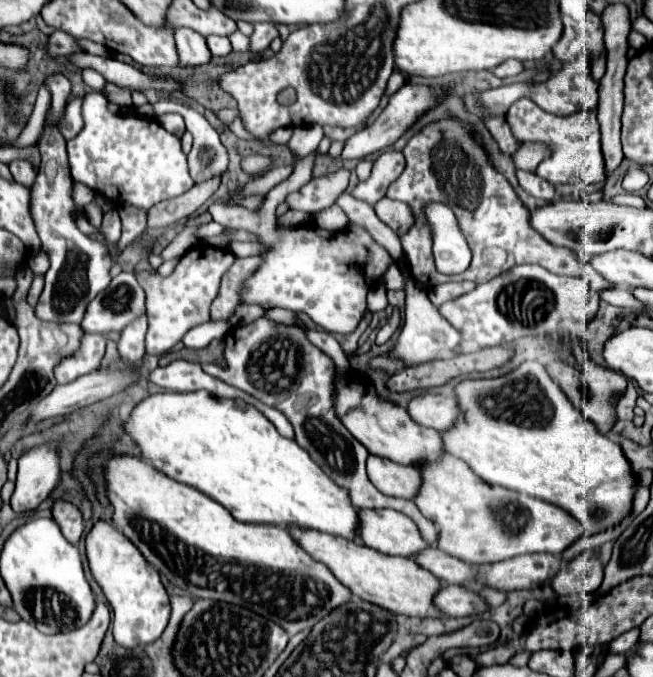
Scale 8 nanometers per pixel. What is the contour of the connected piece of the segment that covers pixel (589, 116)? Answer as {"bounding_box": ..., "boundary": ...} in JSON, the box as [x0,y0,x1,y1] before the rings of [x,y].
{"bounding_box":[507,97,605,185],"boundary":[[[521,97],[509,107],[507,123],[517,141],[541,141],[545,147],[549,147],[551,155],[543,159],[535,171],[539,177],[547,179],[549,183],[569,183],[571,179],[579,177],[585,181],[585,185],[591,185],[599,183],[605,175],[605,165],[601,159],[601,131],[595,113],[597,111],[593,109],[559,117],[543,111],[529,97]]]}

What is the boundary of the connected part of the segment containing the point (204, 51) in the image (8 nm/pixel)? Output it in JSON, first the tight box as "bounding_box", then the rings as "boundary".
{"bounding_box":[175,29,211,67],"boundary":[[[179,29],[175,31],[175,43],[177,43],[177,55],[179,55],[179,67],[199,67],[211,61],[211,51],[205,43],[205,39],[191,31],[191,29]]]}

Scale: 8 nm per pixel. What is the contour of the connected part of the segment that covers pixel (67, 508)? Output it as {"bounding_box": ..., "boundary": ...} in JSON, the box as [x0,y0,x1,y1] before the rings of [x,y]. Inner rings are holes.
{"bounding_box":[51,501,83,545],"boundary":[[[57,501],[51,511],[53,511],[53,519],[57,521],[63,537],[65,537],[69,543],[77,545],[79,539],[81,539],[81,533],[83,533],[81,511],[79,511],[75,505],[67,503],[67,501]]]}

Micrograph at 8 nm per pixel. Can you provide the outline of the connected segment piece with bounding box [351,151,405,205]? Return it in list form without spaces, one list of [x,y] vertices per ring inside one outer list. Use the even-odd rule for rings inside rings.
[[[387,151],[381,153],[375,163],[373,163],[373,171],[369,175],[367,181],[361,181],[351,193],[357,199],[363,199],[371,205],[375,205],[381,197],[385,197],[385,191],[389,187],[389,183],[393,183],[401,171],[405,169],[405,157],[399,151]]]

